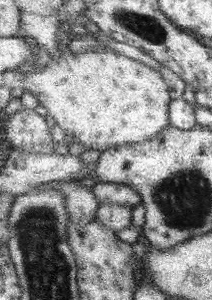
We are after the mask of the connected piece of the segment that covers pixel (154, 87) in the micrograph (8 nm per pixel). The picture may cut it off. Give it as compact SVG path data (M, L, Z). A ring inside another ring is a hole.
M101 45L97 50L74 54L64 51L47 66L23 79L29 90L62 127L69 141L80 143L85 150L110 149L158 139L171 127L173 91L161 70L121 55Z

